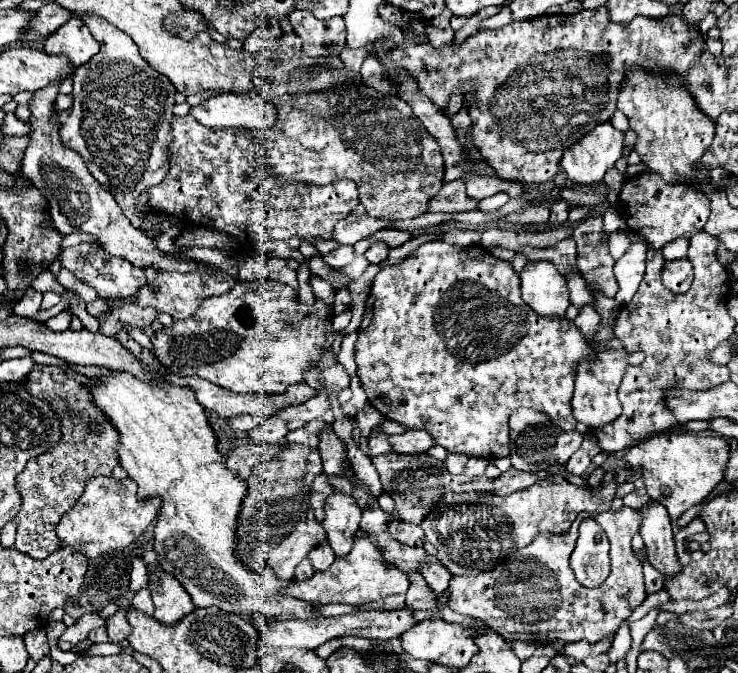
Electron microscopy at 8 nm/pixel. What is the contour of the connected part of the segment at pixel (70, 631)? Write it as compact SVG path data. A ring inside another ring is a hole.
M90 612L90 614L84 614L80 620L76 620L74 626L66 628L64 634L60 636L58 640L58 646L62 650L74 650L74 646L82 640L88 638L88 634L96 628L102 628L106 626L106 618L102 618L100 612Z

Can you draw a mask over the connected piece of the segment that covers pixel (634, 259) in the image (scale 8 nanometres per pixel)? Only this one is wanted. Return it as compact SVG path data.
M636 240L636 242L630 244L628 252L620 260L616 260L614 274L616 274L620 290L614 298L616 298L618 304L630 302L630 298L636 294L636 290L642 282L642 274L644 274L646 250L648 250L648 244Z

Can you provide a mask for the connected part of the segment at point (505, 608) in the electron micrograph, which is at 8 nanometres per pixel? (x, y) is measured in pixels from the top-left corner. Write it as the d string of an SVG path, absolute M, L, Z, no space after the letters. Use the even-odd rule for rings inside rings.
M624 506L618 512L608 510L592 516L610 540L612 572L602 586L582 586L570 568L570 554L582 520L582 516L578 516L566 534L538 534L526 548L518 550L492 572L482 572L478 576L452 576L448 584L448 608L464 616L474 614L474 618L484 620L506 640L512 640L512 636L534 636L540 642L564 640L571 643L586 638L590 644L596 644L602 638L612 636L622 620L628 618L646 598L642 566L630 546L632 536L640 530L640 512Z

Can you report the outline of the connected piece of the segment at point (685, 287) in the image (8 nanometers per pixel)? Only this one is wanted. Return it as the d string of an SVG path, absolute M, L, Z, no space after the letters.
M682 258L682 260L666 260L660 276L662 276L662 284L674 294L688 292L690 286L692 286L692 280L694 280L692 264L686 258Z

